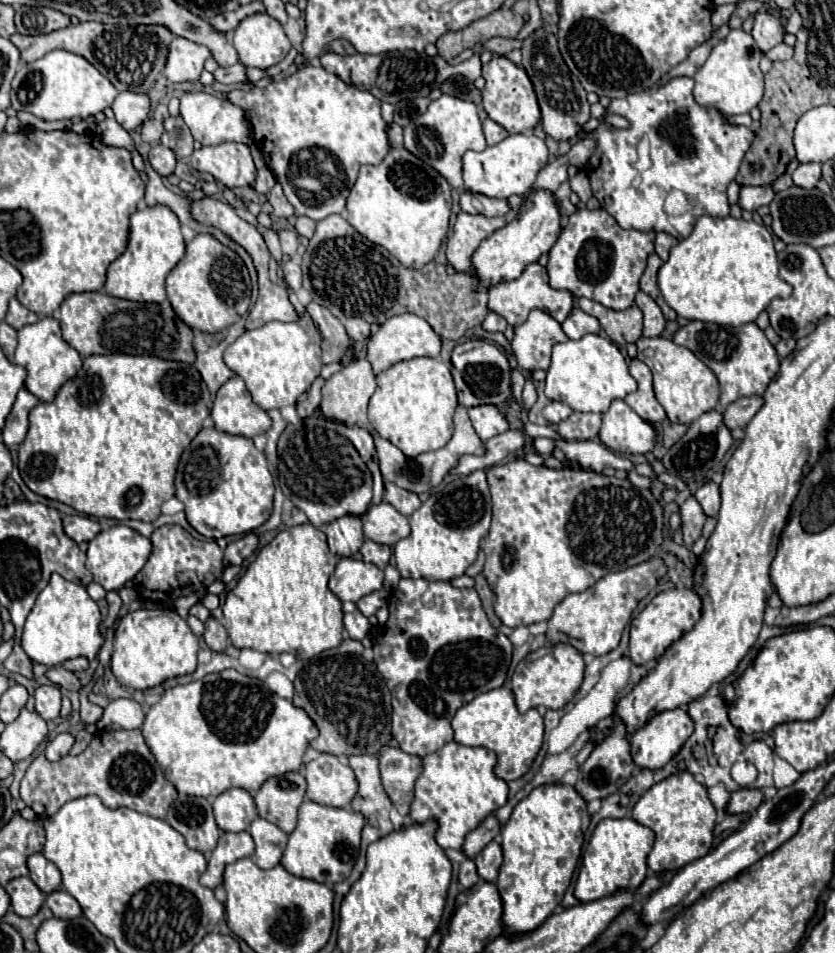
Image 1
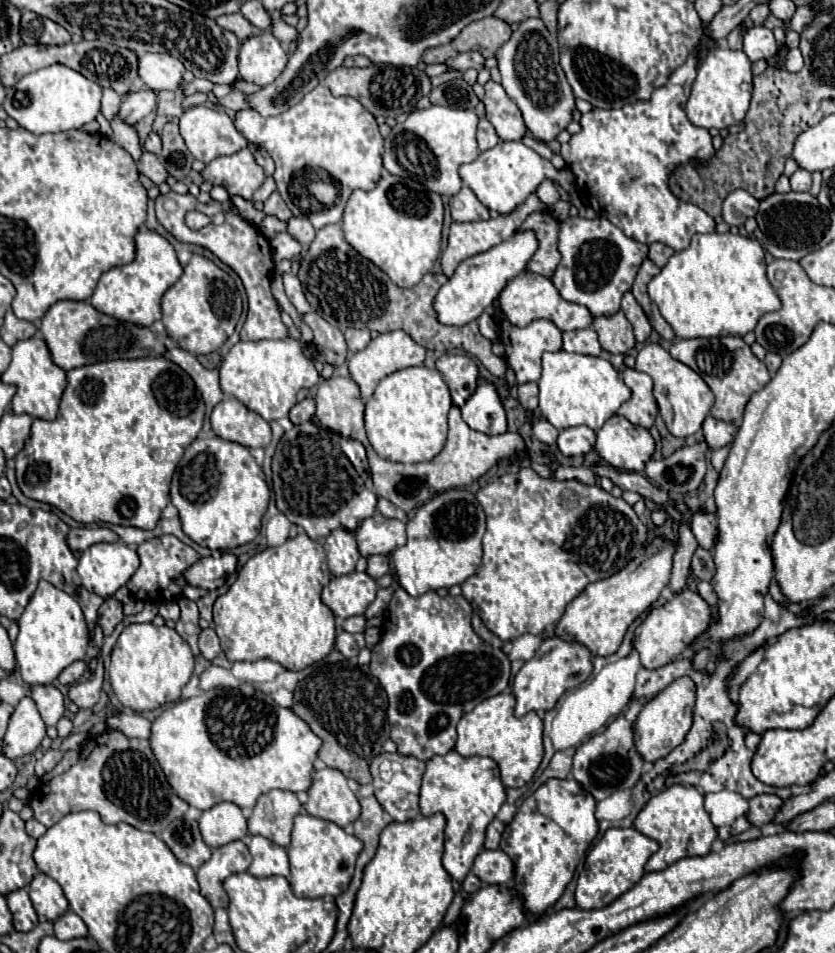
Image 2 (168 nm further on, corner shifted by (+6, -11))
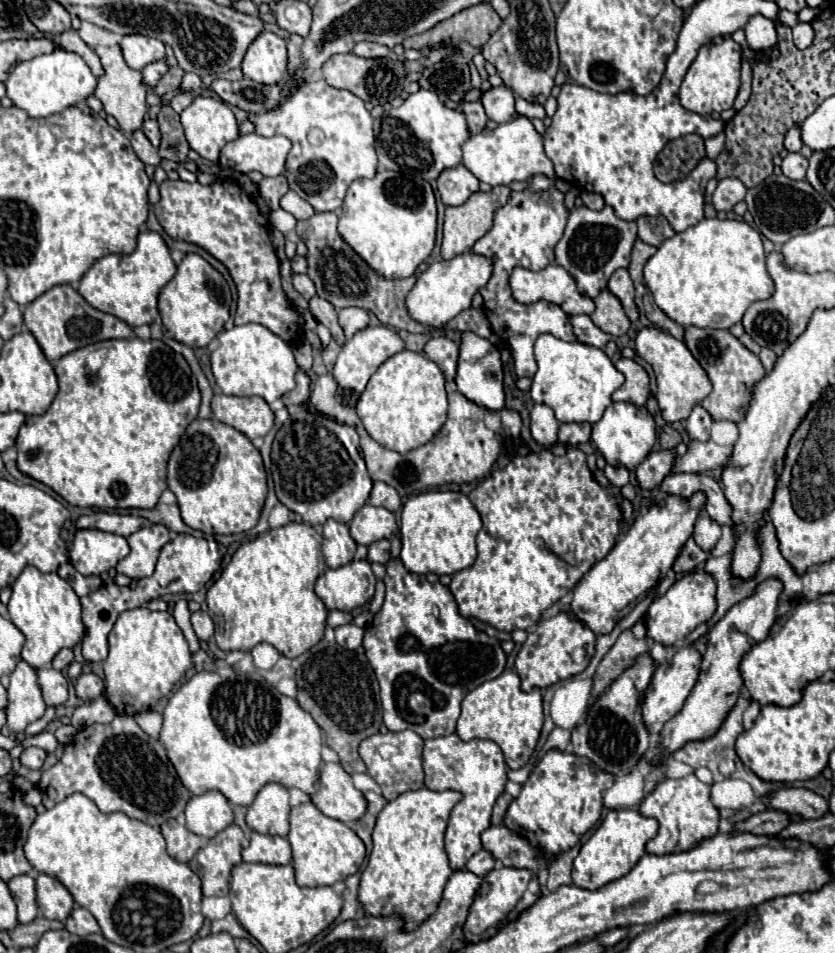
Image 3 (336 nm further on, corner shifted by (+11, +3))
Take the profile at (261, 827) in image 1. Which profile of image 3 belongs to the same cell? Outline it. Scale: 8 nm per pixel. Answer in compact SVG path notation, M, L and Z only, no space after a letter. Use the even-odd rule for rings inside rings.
M252 832L250 846L244 848L242 852L244 862L260 862L260 864L290 864L292 854L290 854L290 844L286 838L280 836L264 836L258 832Z

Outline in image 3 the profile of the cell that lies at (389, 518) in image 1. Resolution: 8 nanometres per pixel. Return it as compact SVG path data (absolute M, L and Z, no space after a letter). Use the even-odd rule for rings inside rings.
M364 504L350 522L350 534L356 544L370 546L382 538L392 538L398 532L398 524L392 512L372 504Z

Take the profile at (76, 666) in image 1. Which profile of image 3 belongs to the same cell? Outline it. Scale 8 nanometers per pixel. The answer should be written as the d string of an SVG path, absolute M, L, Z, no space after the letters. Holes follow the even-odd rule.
M60 650L60 652L54 656L54 660L52 660L52 668L56 668L56 670L64 670L72 660L74 660L72 650Z

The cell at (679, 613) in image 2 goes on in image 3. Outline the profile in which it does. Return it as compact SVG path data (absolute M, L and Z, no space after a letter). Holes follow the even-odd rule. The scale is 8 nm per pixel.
M692 570L676 580L676 584L660 598L656 598L646 614L646 634L664 644L672 646L674 642L684 640L698 624L704 624L716 612L716 582L704 570Z

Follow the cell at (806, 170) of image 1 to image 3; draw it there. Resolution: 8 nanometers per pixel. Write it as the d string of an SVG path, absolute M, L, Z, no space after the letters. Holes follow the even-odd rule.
M786 154L782 160L782 172L790 180L804 180L808 160L802 154Z

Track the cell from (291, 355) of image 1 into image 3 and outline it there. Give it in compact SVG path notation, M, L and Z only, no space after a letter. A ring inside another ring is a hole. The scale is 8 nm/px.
M244 324L218 334L220 346L210 354L212 374L218 388L230 396L260 396L268 404L294 388L298 364L292 348L262 324Z

